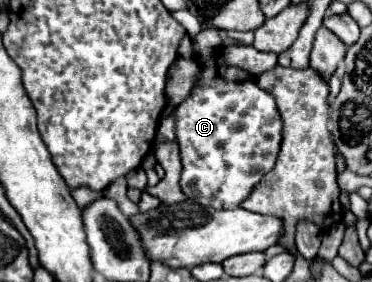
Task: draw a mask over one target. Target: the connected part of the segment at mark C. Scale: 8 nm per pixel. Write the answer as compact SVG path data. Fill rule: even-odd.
M207 27L193 37L193 55L201 71L189 97L175 109L175 135L183 165L179 183L185 197L205 207L233 209L239 207L249 197L249 191L253 191L253 187L263 179L263 175L275 167L281 147L281 113L277 111L273 95L267 95L267 91L251 81L253 75L225 63L221 33L223 31L217 27Z

